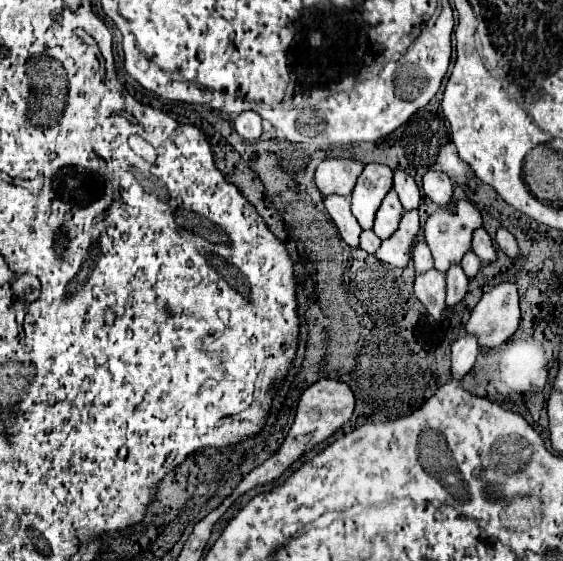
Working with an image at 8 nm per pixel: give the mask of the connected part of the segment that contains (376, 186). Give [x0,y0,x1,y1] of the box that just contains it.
[350,164,394,230]

